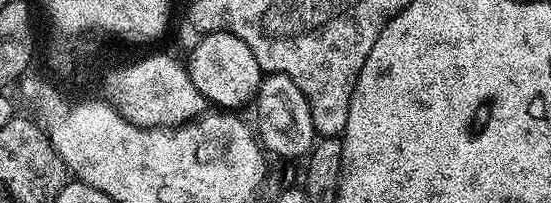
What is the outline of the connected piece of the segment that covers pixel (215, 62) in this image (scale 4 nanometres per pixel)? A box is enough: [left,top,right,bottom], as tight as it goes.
[188,33,264,111]

